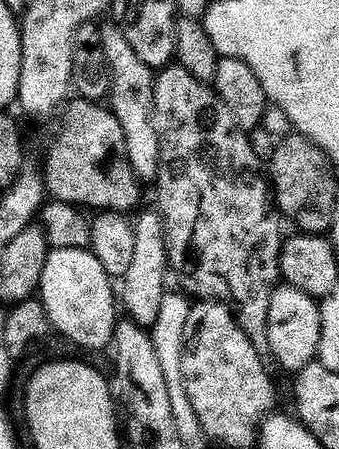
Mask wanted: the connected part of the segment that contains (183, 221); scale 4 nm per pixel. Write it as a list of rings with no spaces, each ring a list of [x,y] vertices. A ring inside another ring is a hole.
[[[179,64],[163,66],[156,71],[151,113],[159,144],[155,206],[161,215],[161,223],[165,225],[168,265],[190,290],[185,289],[190,295],[226,303],[243,332],[247,332],[251,344],[255,344],[259,351],[268,351],[267,304],[279,282],[283,233],[277,223],[278,215],[271,209],[270,183],[262,171],[261,174],[257,171],[260,166],[262,169],[262,159],[255,156],[248,133],[241,129],[235,116],[231,116],[227,104],[223,104],[212,85],[191,76],[191,72]]]

